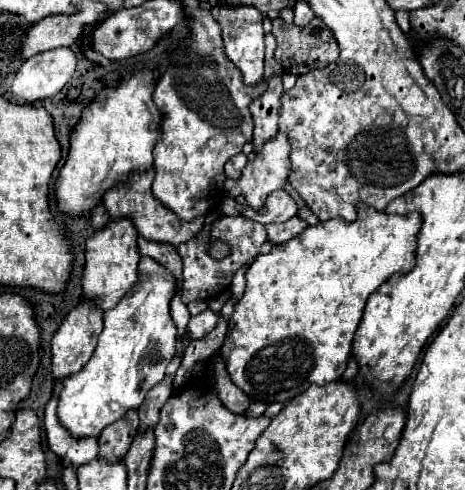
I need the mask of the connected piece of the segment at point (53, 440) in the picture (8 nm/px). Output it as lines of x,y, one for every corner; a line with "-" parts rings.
57,422
57,428
49,428
49,448
59,454
61,458
67,458
71,464
79,466
85,464
93,458
97,458
99,454
99,446
97,446
97,438
73,438
69,432
65,432
65,428

